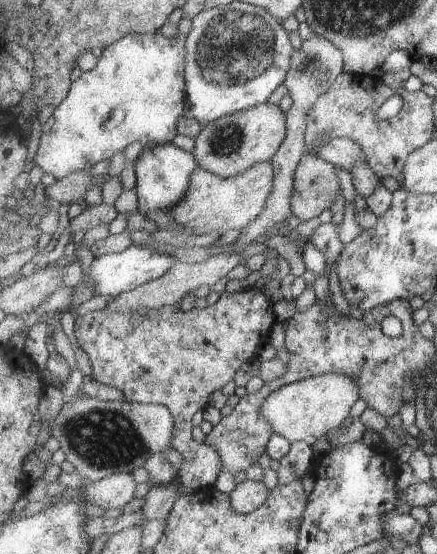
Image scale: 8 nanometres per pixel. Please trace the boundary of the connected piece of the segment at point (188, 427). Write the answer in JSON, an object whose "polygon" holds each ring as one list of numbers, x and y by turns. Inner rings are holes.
{"polygon":[[247,287,240,292,223,292,219,299,206,308,193,308,183,312,179,307,167,306,161,309,144,308,134,311,106,311,86,313,75,318,74,333,79,345,88,355,91,363,91,377,119,389,127,402,140,404,161,404,171,411,175,418,175,435,171,441,174,449,183,457,177,469,176,481,184,492,199,491,214,487,221,471,221,455,193,439,193,415,208,407,211,393,234,381,241,367,257,356,259,347,266,343,271,327,277,322,273,303,263,289]]}

